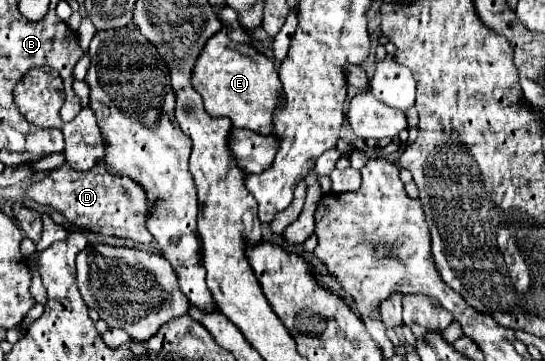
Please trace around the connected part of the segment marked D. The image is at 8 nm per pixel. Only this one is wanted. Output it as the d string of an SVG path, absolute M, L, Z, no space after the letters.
M63 163L61 167L49 171L43 179L33 181L25 189L27 199L47 205L59 211L67 223L75 225L81 231L99 233L105 237L131 239L135 243L151 245L153 235L147 231L147 193L145 189L131 181L129 177L109 175L103 163L93 165L89 171L75 171L71 165Z

